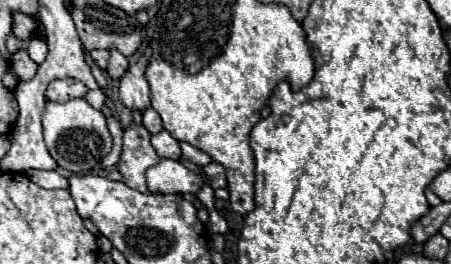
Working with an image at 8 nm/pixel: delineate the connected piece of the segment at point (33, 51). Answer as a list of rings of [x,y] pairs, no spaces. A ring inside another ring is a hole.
[[[37,25],[37,31],[35,31],[35,35],[31,37],[29,49],[27,49],[29,57],[31,57],[37,65],[43,63],[43,61],[45,61],[45,55],[47,55],[47,41],[41,37],[41,33],[43,33],[43,29],[41,29],[41,25]]]

